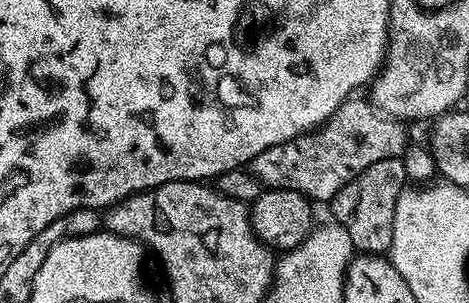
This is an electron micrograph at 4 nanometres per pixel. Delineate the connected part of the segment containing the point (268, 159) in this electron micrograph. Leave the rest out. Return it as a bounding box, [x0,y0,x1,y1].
[250,98,410,202]

